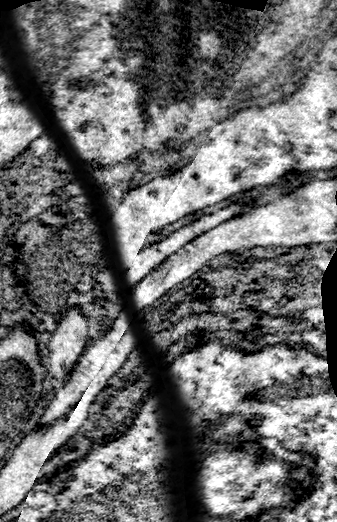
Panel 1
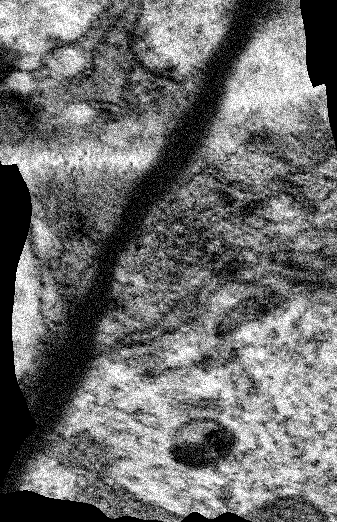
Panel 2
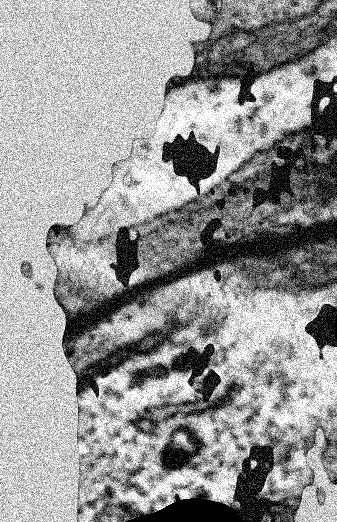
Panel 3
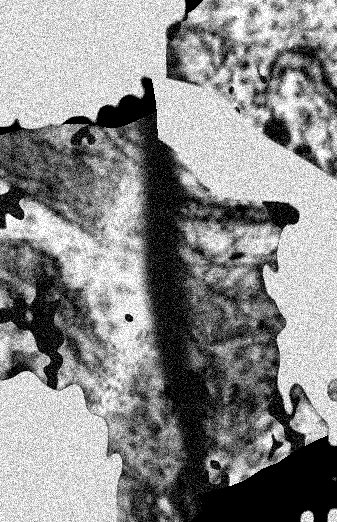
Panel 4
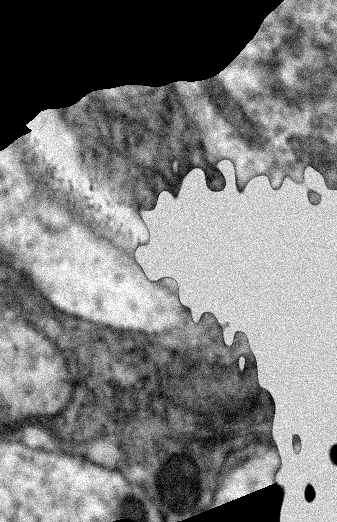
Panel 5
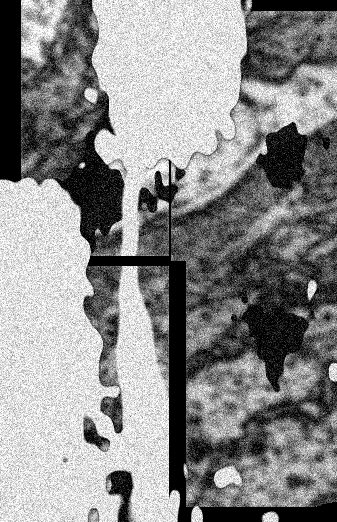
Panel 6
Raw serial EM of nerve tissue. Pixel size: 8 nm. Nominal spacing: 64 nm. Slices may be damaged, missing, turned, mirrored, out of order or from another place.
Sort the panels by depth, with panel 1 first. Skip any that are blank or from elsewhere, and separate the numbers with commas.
1, 5, 2, 3, 4, 6

